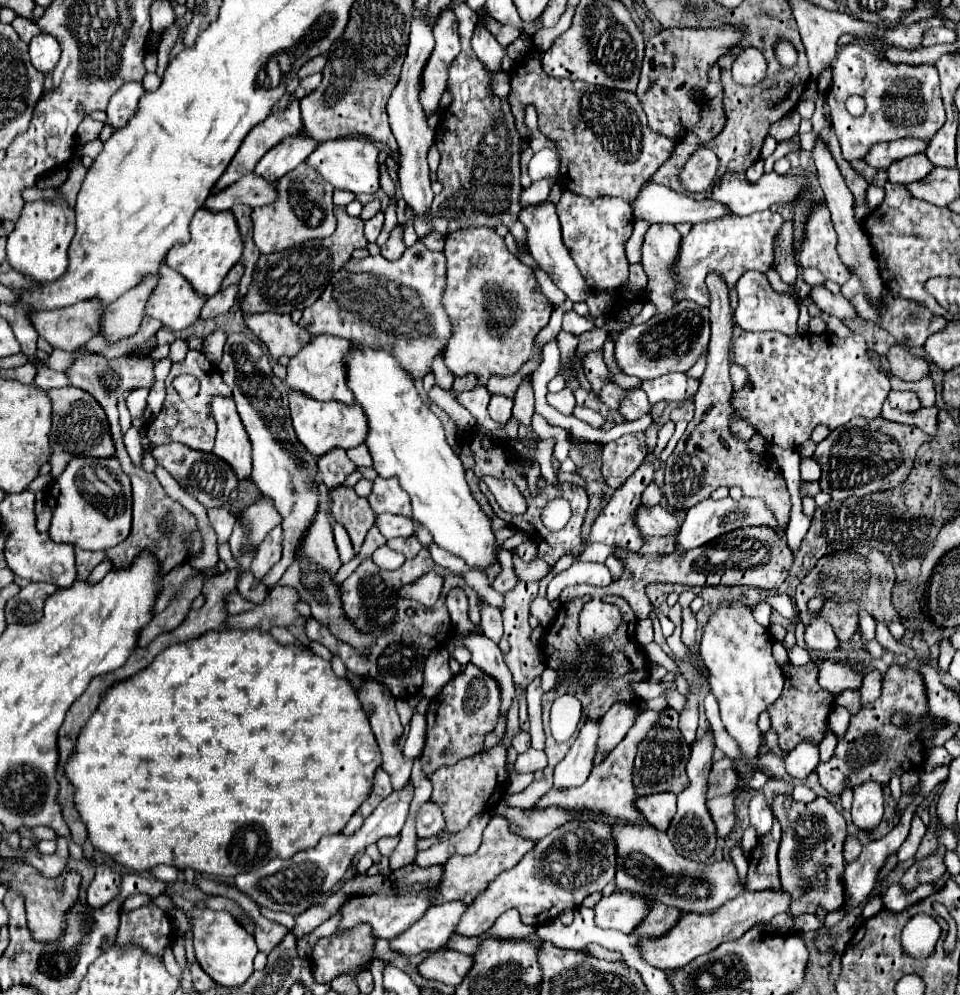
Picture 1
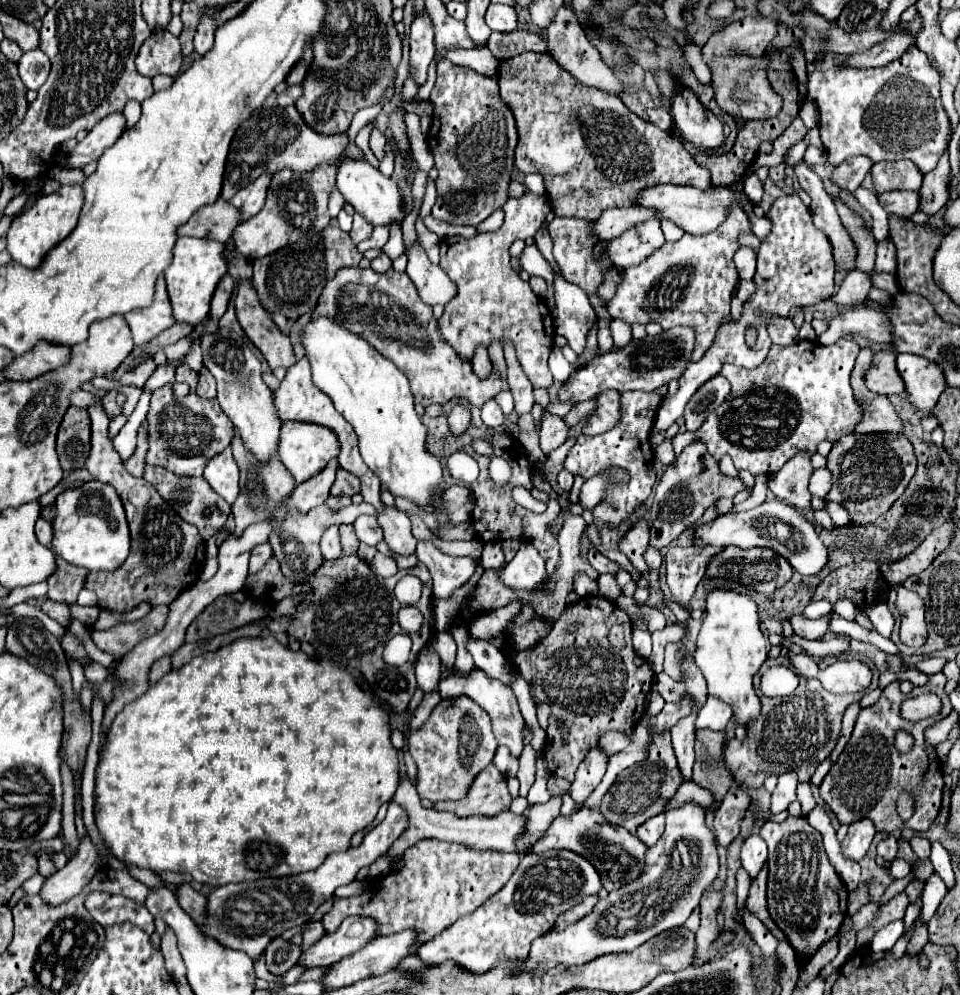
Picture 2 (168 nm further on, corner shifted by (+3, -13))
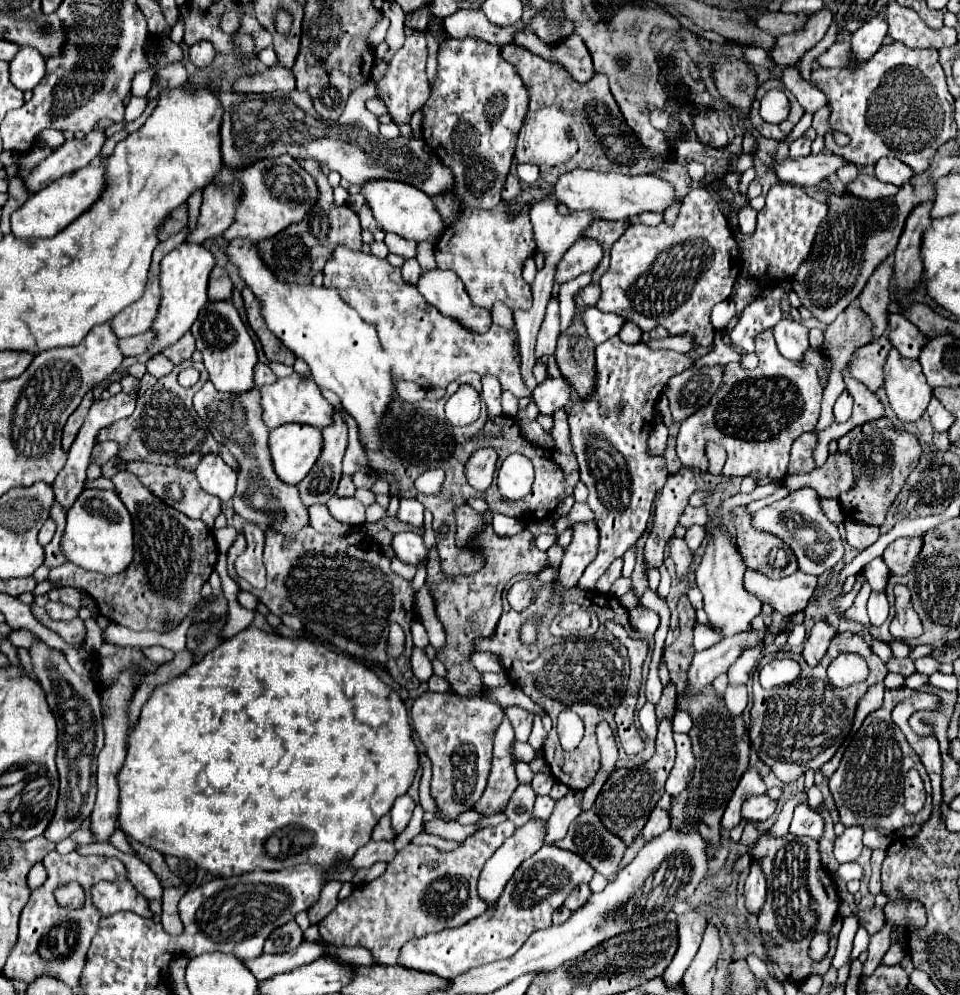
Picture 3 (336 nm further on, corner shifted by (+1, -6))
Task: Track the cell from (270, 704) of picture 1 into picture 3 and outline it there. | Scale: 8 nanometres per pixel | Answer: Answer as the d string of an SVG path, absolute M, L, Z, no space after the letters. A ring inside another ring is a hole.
M248 627L206 653L202 661L194 663L186 673L172 677L166 685L158 685L144 703L140 719L132 727L128 739L126 761L118 771L118 829L136 843L148 843L162 855L194 861L200 869L220 877L242 875L254 869L280 871L300 863L328 865L338 855L352 859L354 853L370 841L372 827L392 809L396 797L408 791L416 769L418 747L412 741L408 711L400 695L382 683L374 671L344 653L328 649L324 643L302 637L288 639L258 627Z

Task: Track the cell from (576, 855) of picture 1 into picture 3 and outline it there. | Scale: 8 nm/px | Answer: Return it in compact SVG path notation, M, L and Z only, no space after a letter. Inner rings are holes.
M544 845L530 859L526 859L526 863L518 867L518 871L514 871L494 907L458 929L430 933L422 939L410 939L410 943L402 947L398 963L416 971L454 979L454 975L462 975L472 967L508 959L534 931L550 927L552 913L564 905L574 887L578 887L580 883L590 883L594 873L596 871L580 855L554 845Z

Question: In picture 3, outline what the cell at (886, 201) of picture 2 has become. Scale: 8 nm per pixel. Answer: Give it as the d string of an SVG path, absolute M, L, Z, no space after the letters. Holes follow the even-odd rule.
M858 175L858 179L854 183L850 183L846 189L852 191L856 197L870 199L870 201L874 201L874 199L886 199L886 197L898 193L896 185L882 183L876 177L870 177L870 175Z

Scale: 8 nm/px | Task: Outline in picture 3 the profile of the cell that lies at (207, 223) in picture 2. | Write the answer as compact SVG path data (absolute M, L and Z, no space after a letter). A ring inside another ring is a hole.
M188 203L186 205L182 205L182 207L178 207L172 215L170 215L170 219L166 221L166 225L160 229L160 233L158 233L158 237L160 237L160 241L166 241L170 235L176 235L176 233L180 233L182 229L186 229L188 227Z

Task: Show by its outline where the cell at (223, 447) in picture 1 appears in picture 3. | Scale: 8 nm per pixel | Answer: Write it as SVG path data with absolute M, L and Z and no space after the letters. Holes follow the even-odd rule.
M204 455L194 473L206 493L220 497L222 503L232 499L236 491L236 471L226 465L220 455Z

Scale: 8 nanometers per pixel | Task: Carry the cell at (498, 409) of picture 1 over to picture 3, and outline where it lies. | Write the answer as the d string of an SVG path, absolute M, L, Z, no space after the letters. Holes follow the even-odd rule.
M482 377L482 397L488 409L488 421L494 417L502 415L502 405L500 405L500 383L496 377Z

